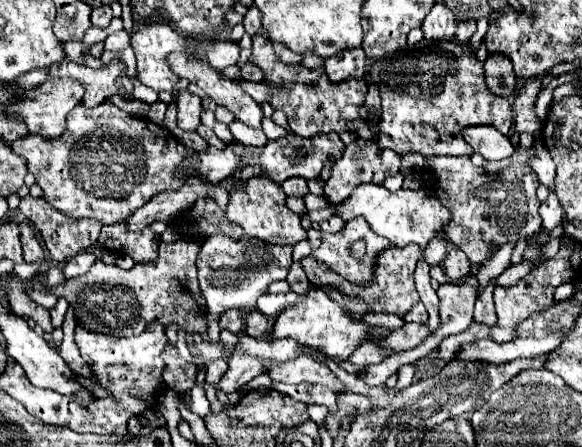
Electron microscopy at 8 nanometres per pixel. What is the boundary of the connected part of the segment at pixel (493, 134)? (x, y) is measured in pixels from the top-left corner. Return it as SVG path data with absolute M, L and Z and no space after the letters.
M493 126L463 128L463 138L473 152L481 154L485 160L503 160L515 152L511 140Z

